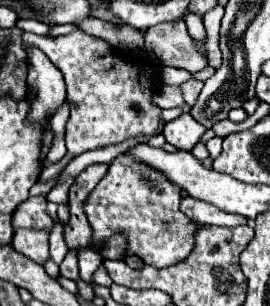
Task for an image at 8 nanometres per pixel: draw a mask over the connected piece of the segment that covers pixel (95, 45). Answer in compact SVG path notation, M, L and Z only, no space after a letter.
M81 30L67 34L67 36L37 36L33 32L25 32L23 34L23 42L25 46L35 46L41 52L45 52L49 56L49 60L63 72L65 76L65 84L67 84L67 104L69 104L69 120L67 120L67 156L56 164L48 165L44 168L39 176L39 182L45 182L57 176L69 164L69 160L73 160L77 154L93 150L93 148L103 148L109 144L121 144L129 138L135 136L151 136L155 132L161 132L165 126L163 120L163 108L159 108L153 102L153 76L155 76L155 66L149 66L149 58L141 56L141 54L125 54L117 48L113 48L109 42L89 36Z

